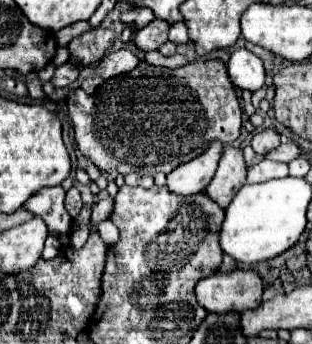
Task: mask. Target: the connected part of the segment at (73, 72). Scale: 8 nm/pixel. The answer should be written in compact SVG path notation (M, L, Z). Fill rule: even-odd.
M64 63L62 67L56 67L50 83L54 87L70 87L76 79L78 79L78 67L72 63Z

